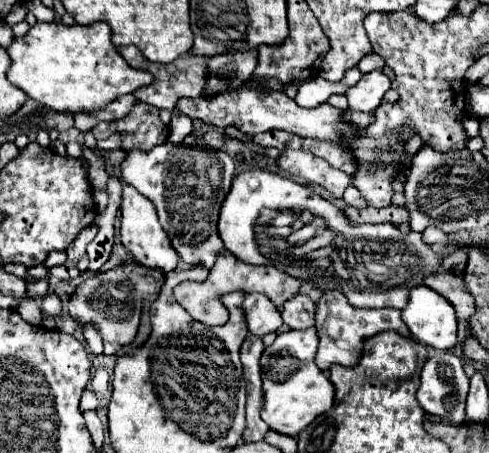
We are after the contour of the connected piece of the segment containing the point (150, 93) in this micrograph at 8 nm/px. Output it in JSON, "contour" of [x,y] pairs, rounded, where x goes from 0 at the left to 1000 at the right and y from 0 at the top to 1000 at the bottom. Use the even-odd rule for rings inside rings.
{"contour":[[[256,102],[256,106],[243,110],[243,119],[264,141],[272,137],[280,150],[309,155],[309,163],[313,163],[313,181],[305,190],[297,190],[288,199],[276,199],[276,216],[288,221],[288,225],[301,225],[301,230],[309,230],[317,238],[337,238],[337,243],[354,247],[366,216],[374,216],[374,212],[391,212],[395,216],[395,212],[407,212],[411,199],[415,199],[415,185],[419,185],[419,137],[423,137],[423,128],[403,128],[395,119],[378,119],[378,124],[362,128],[350,141],[305,141],[276,102]]]}

